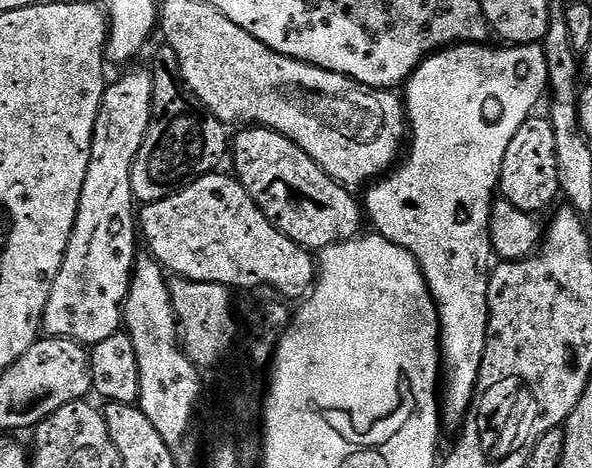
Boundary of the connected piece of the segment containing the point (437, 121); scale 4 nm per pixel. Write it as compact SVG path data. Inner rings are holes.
M461 43L456 47L438 51L431 57L425 58L417 70L409 77L403 86L403 104L407 114L407 129L411 136L407 141L407 152L403 160L386 176L376 183L370 184L364 190L363 209L367 214L367 221L374 225L376 232L391 243L403 247L412 257L421 264L421 270L433 300L437 303L437 319L441 323L441 363L443 366L443 421L446 426L460 426L470 416L479 393L481 364L485 355L485 348L489 342L489 275L491 272L489 260L494 260L493 244L489 238L489 220L493 210L495 194L501 183L503 159L507 155L507 147L511 147L511 139L515 139L515 131L523 127L528 117L534 116L541 96L546 96L549 89L549 72L545 50L540 44L518 45L516 47L501 47L505 49L488 49L485 43Z

